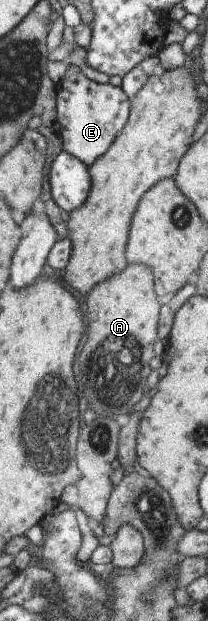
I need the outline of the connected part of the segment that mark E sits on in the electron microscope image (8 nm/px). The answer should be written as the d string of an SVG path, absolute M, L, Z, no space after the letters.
M77 65L69 66L57 94L57 120L54 127L63 140L63 150L92 166L113 146L131 115L132 104L119 86L90 80Z

